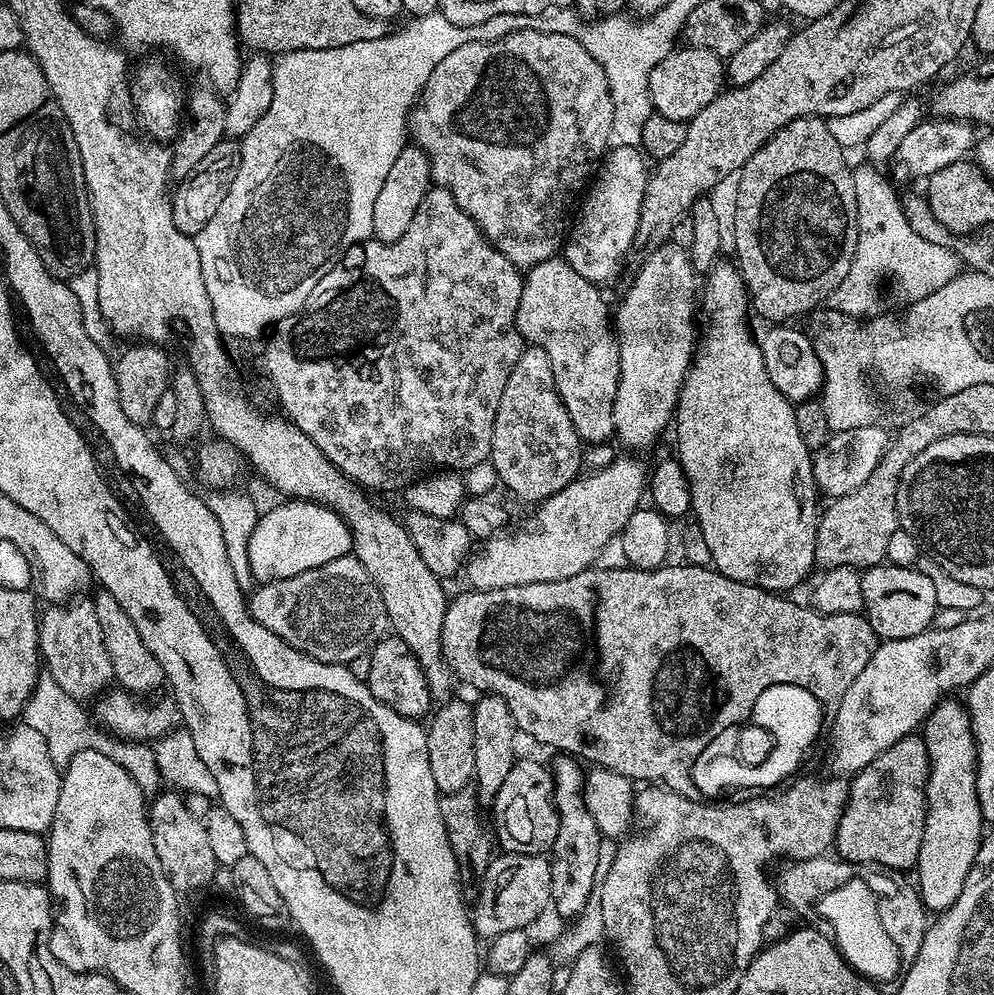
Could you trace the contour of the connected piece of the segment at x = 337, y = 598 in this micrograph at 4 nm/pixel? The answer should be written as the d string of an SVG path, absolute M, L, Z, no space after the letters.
M355 554L334 558L334 562L326 562L326 566L306 570L294 578L261 583L257 588L260 589L253 596L251 593L247 597L248 613L266 630L282 638L282 642L323 664L351 665L354 658L369 655L374 645L384 639L390 628L386 606Z

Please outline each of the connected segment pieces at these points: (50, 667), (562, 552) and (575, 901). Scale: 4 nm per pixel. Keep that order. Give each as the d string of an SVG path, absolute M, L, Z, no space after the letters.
M73 598L45 608L48 609L45 612L43 609L39 621L40 654L46 665L47 675L52 676L54 682L62 686L62 690L66 690L66 694L70 694L75 700L88 702L88 699L91 701L99 697L113 683L114 677L110 666L110 654L106 654L106 642L102 642L102 626L98 626L98 614L94 614L91 599Z
M617 455L615 460L604 468L597 468L587 474L581 474L569 482L562 490L553 496L548 496L539 505L536 517L529 522L528 528L516 528L497 532L482 546L477 547L469 555L463 569L463 575L468 575L469 589L485 592L491 588L509 588L510 586L526 586L538 582L558 582L566 578L574 578L588 568L595 565L599 552L611 539L619 537L627 526L631 515L641 507L640 495L646 492L646 485L650 480L650 472L644 469L640 460L635 460L635 455Z
M560 754L550 764L554 802L558 810L558 838L554 838L550 853L550 890L552 891L551 907L564 922L572 922L583 914L583 907L591 897L594 876L597 873L598 846L601 834L598 822L587 808L584 800L586 772L581 761Z

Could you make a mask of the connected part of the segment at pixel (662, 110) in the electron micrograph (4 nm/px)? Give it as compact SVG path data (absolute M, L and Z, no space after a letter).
M677 47L654 70L650 70L650 98L655 115L683 120L694 119L698 110L706 110L726 84L726 64L710 50Z

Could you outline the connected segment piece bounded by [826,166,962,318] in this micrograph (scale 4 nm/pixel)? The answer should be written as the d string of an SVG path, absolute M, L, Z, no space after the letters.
M876 166L853 167L854 190L856 191L856 217L858 218L858 242L854 250L854 262L846 278L828 297L827 307L842 310L857 318L875 313L876 299L880 296L880 283L887 276L896 279L896 292L904 302L921 300L926 294L934 294L946 286L962 271L962 261L951 248L928 242L910 226L904 213L901 197L896 197L892 184Z

